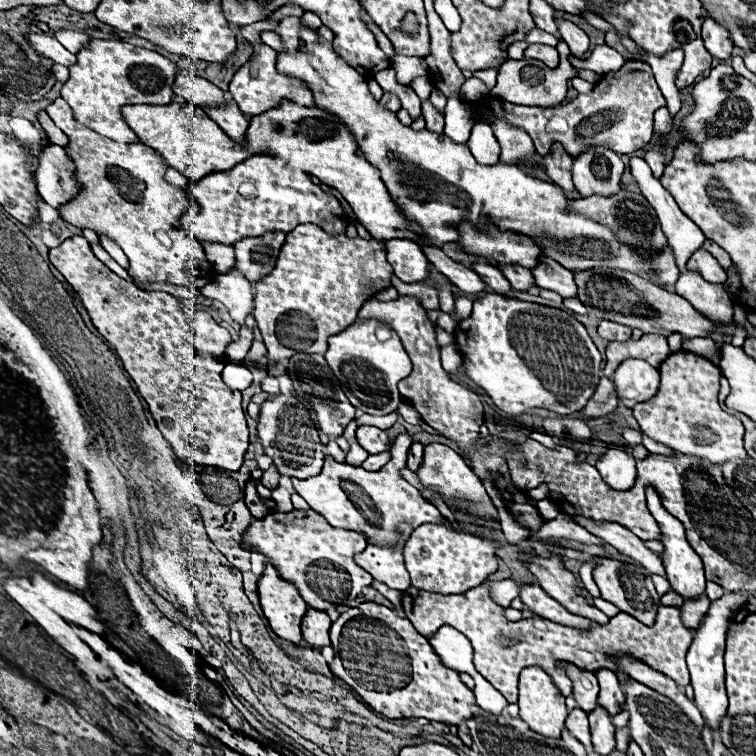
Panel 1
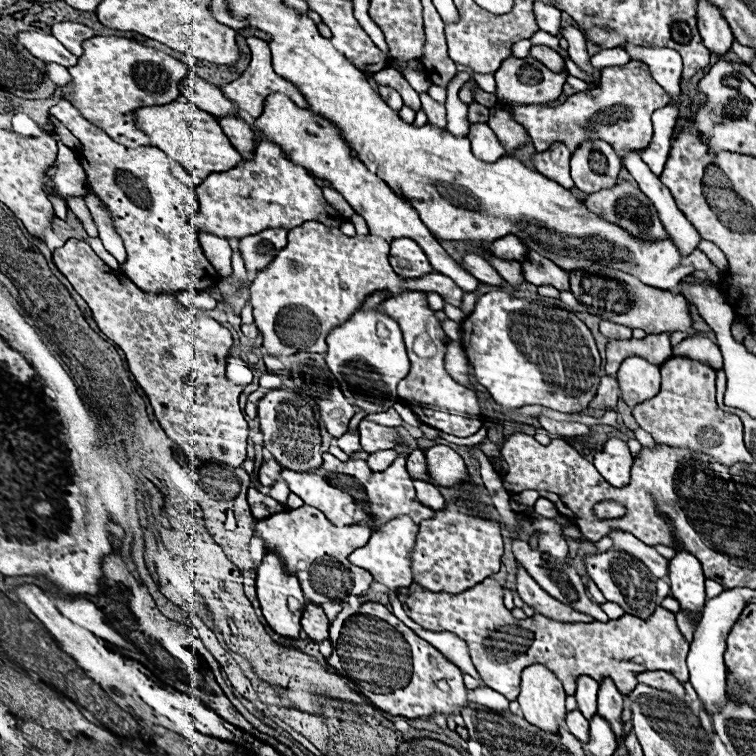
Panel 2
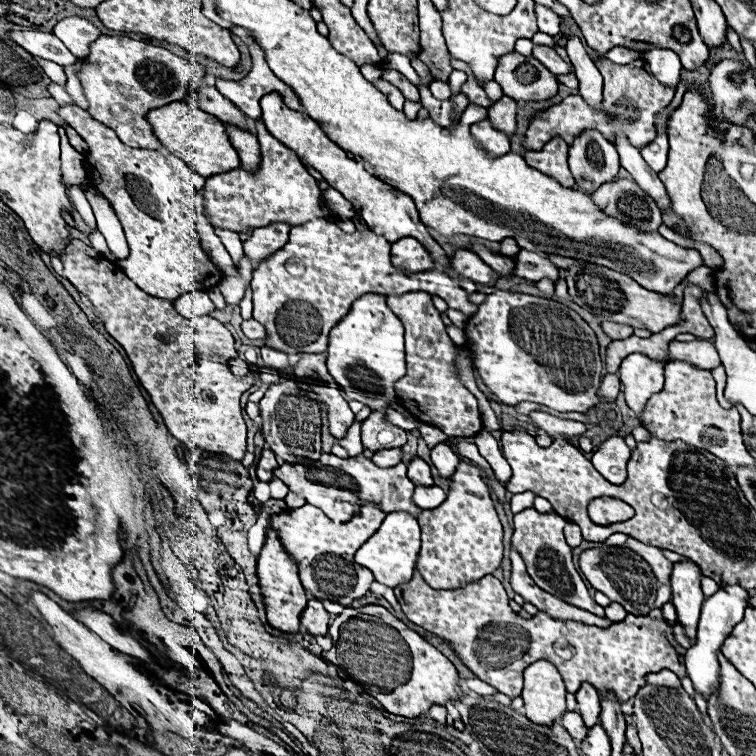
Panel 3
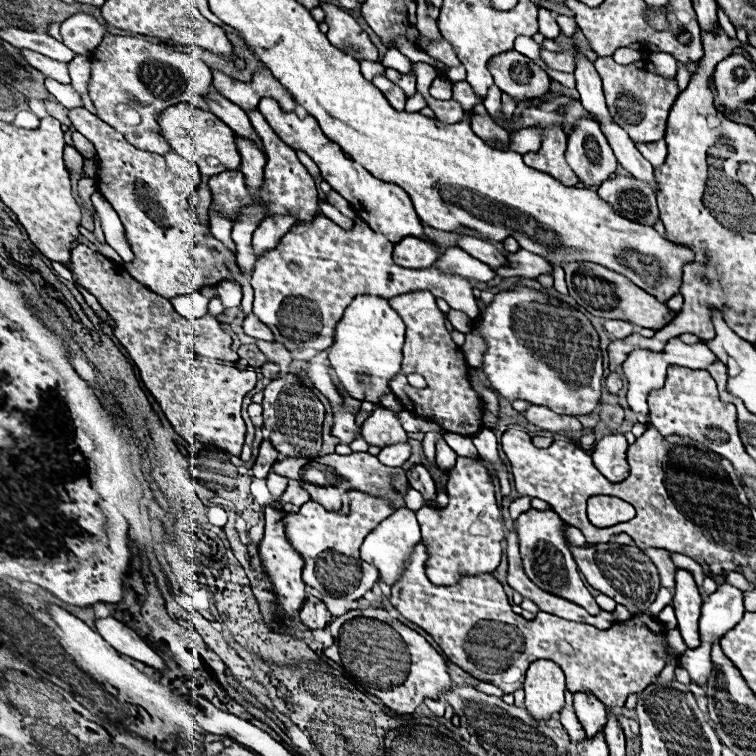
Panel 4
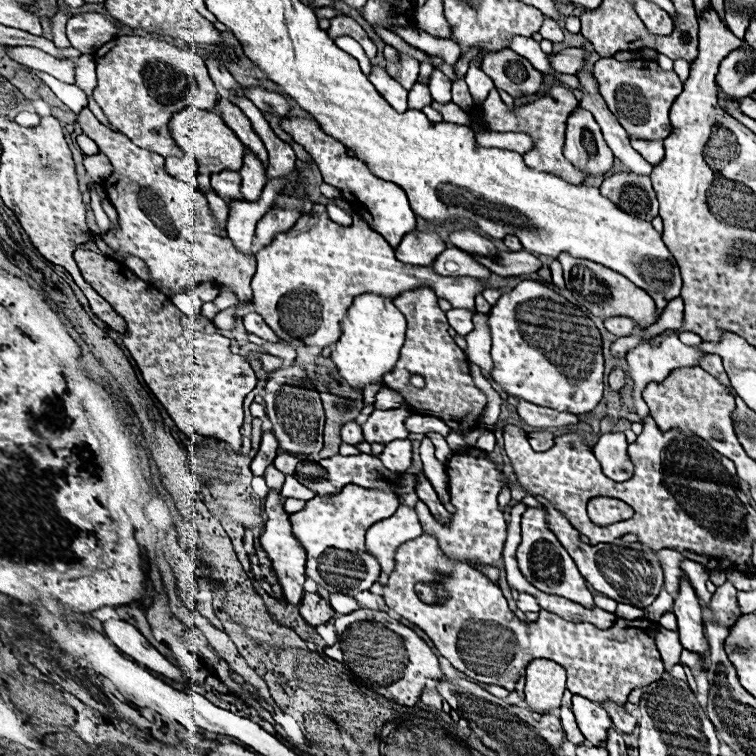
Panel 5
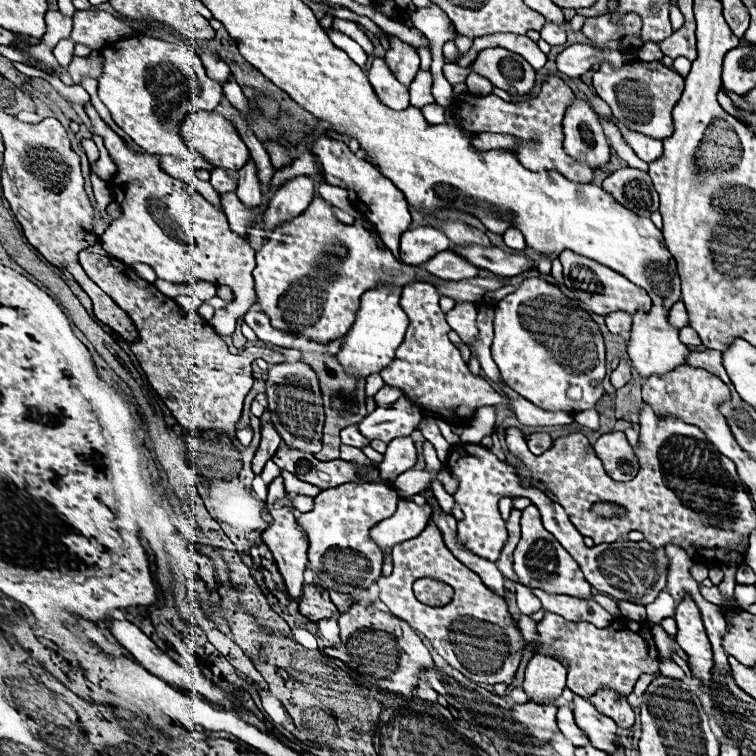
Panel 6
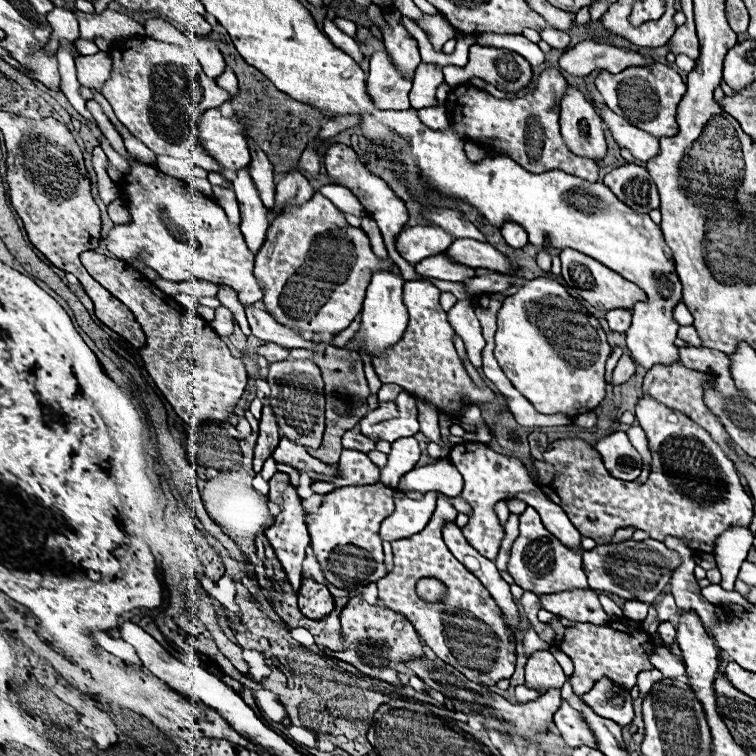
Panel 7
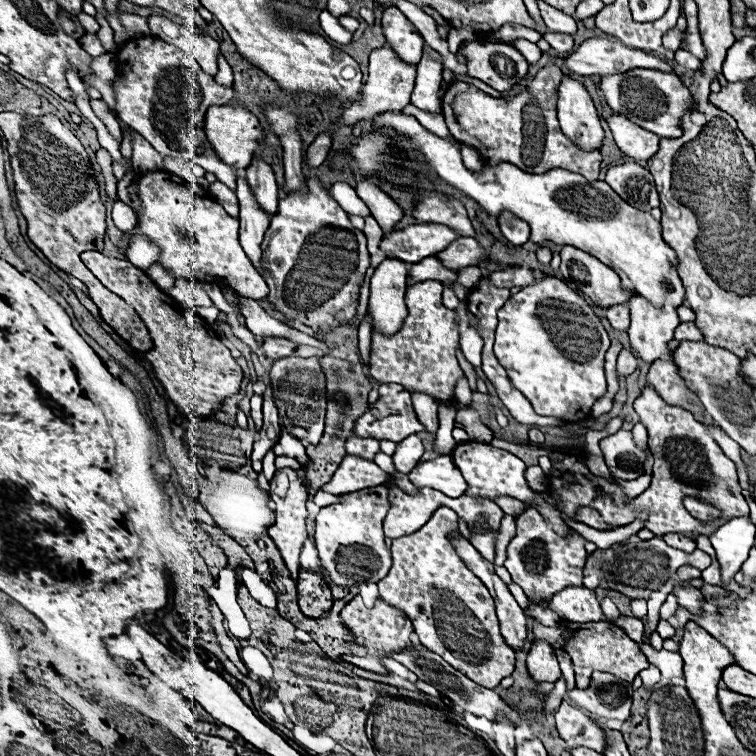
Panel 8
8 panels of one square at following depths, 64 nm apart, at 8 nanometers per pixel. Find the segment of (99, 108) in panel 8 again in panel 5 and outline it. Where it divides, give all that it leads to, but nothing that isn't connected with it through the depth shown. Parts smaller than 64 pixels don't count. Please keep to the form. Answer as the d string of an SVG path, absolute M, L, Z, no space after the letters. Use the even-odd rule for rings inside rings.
M88 108L76 114L76 124L98 144L112 164L112 174L104 178L102 188L118 210L118 230L106 234L106 244L120 256L134 254L144 260L150 274L148 282L158 290L166 288L170 294L180 294L190 292L200 282L210 282L230 286L238 294L238 306L252 300L250 280L256 262L242 256L228 236L218 234L206 198L188 182L170 176L162 156L136 148L124 134L98 122ZM238 306L218 312L218 316L214 318L214 324L216 324L220 330L230 330L230 328L234 326L234 310L236 310L236 308L238 308Z

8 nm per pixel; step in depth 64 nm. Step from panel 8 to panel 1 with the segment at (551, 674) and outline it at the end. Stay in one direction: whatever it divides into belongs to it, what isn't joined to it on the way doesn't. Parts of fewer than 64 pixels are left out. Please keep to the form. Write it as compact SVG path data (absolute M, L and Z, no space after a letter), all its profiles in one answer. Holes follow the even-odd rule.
M528 666L520 674L520 718L532 732L558 740L564 730L568 710L564 696L552 678L538 666Z

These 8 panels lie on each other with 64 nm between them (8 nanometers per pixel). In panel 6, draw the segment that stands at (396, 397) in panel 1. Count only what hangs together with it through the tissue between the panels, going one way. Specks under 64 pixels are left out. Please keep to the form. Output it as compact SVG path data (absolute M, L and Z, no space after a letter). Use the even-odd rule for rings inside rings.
M378 286L362 294L356 320L350 326L348 334L344 336L340 352L336 354L346 374L354 378L368 378L370 374L378 374L380 370L392 364L396 348L402 344L408 328L408 316L400 308L398 300L400 300L400 288L390 288L390 286Z

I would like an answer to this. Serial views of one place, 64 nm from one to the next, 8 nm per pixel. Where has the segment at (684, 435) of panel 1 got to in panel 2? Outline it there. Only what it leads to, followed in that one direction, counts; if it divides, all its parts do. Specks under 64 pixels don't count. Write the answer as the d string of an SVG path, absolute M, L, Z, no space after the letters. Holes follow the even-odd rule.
M672 356L660 366L660 372L660 392L654 398L632 408L632 414L640 428L646 430L658 444L702 452L716 458L724 466L730 466L734 462L750 464L752 456L742 440L740 418L716 406L716 370L692 358Z

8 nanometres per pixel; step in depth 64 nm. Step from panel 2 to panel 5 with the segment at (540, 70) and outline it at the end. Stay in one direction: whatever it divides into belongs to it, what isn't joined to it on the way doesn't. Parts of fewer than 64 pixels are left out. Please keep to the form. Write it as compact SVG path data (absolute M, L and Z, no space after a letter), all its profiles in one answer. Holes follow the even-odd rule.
M510 48L504 52L488 52L482 60L482 70L494 80L498 90L504 90L514 98L536 94L542 86L542 72Z

